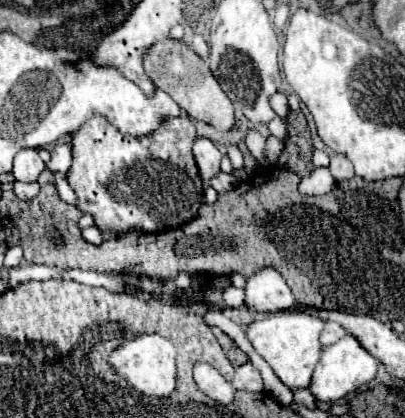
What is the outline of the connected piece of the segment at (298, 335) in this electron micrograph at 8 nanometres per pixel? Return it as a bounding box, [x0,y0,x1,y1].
[245,312,323,392]

